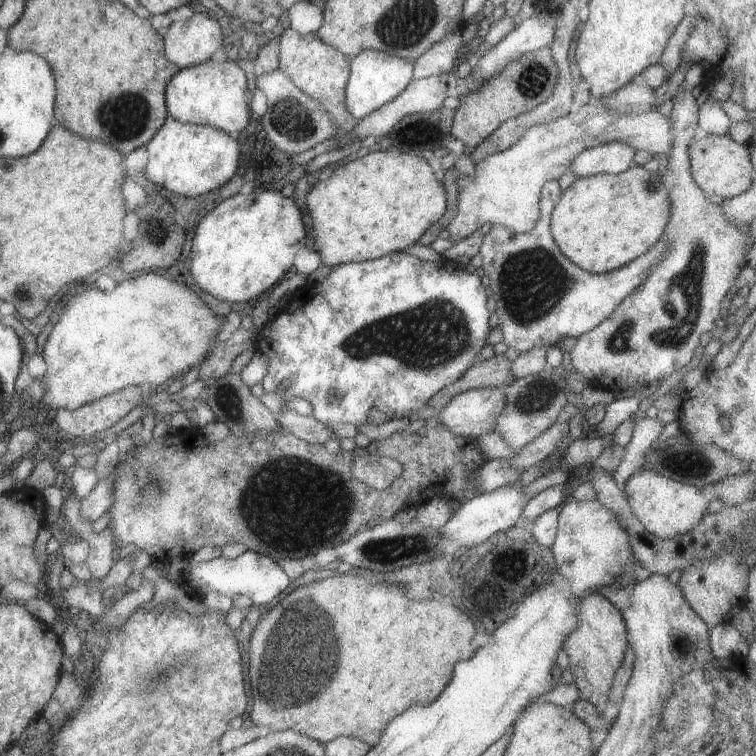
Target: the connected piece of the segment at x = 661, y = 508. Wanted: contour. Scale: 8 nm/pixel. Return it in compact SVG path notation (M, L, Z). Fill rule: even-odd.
M647 468L627 478L627 482L623 484L622 494L625 494L623 497L628 501L628 506L643 528L661 540L683 536L689 530L693 530L699 524L699 520L708 513L707 505L710 499L703 488L675 482Z

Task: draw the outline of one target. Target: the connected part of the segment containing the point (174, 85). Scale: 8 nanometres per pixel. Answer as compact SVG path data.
M236 61L202 62L180 68L164 90L166 111L180 123L209 125L223 132L239 132L249 120L251 93L245 86L245 73Z

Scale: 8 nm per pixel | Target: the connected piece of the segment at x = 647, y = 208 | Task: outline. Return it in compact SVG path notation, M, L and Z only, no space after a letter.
M633 164L617 174L597 173L577 177L563 191L551 211L550 232L565 258L591 274L601 274L625 266L634 258L645 254L665 234L669 212L671 204L659 172L649 172L642 166Z

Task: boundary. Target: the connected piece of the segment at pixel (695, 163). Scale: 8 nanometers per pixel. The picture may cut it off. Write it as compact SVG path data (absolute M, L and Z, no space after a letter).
M699 134L688 146L690 171L695 184L712 201L721 202L745 192L754 179L754 171L747 150L748 144L739 144L727 134Z

